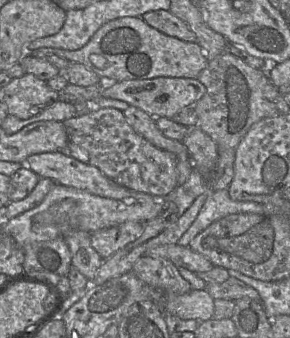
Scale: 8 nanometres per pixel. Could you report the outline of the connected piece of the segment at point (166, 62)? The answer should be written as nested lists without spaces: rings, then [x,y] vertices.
[[[121,17],[102,25],[89,42],[78,50],[39,48],[29,53],[34,57],[59,56],[83,64],[100,79],[111,82],[157,77],[197,78],[209,60],[196,42],[168,36],[149,26],[141,17]]]

